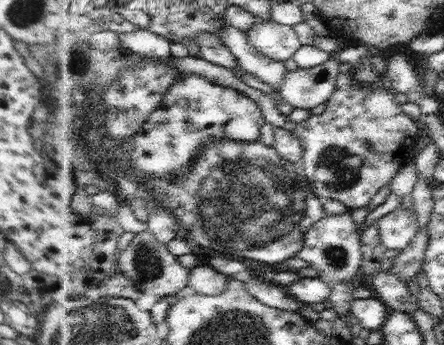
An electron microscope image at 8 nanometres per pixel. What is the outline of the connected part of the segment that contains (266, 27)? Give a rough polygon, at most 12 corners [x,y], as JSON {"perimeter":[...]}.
{"perimeter":[[259,20],[247,34],[261,53],[293,59],[304,46],[293,25]]}

